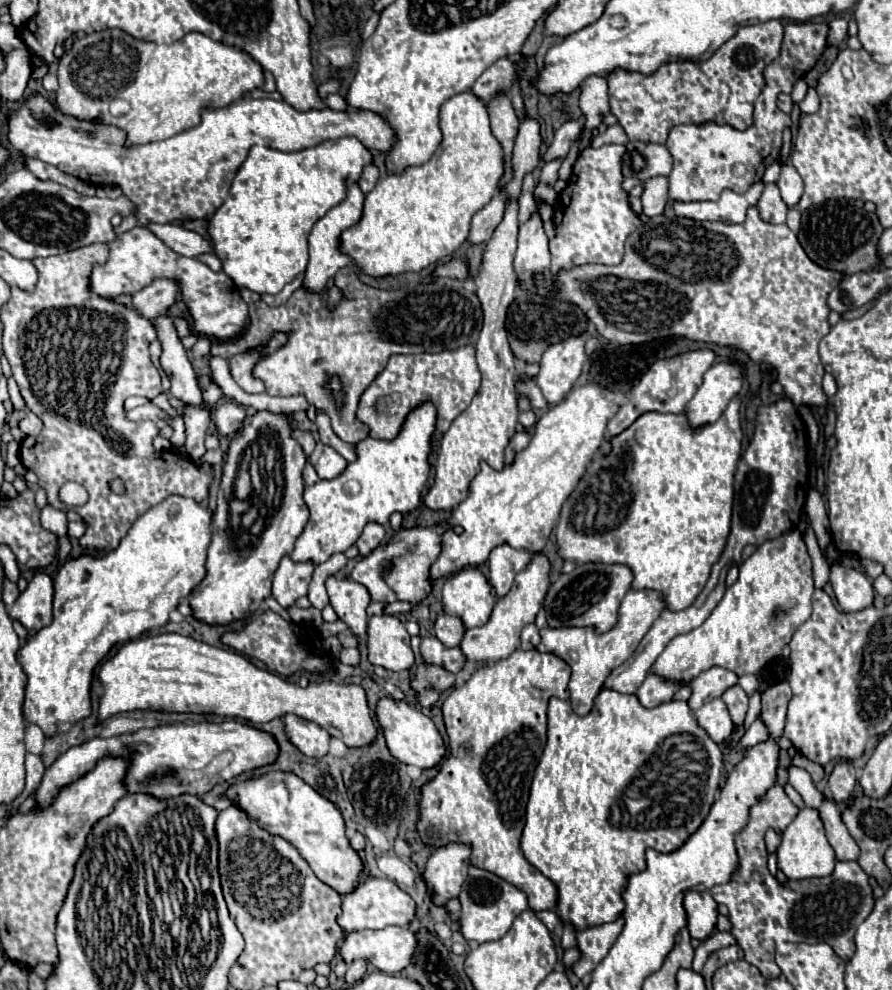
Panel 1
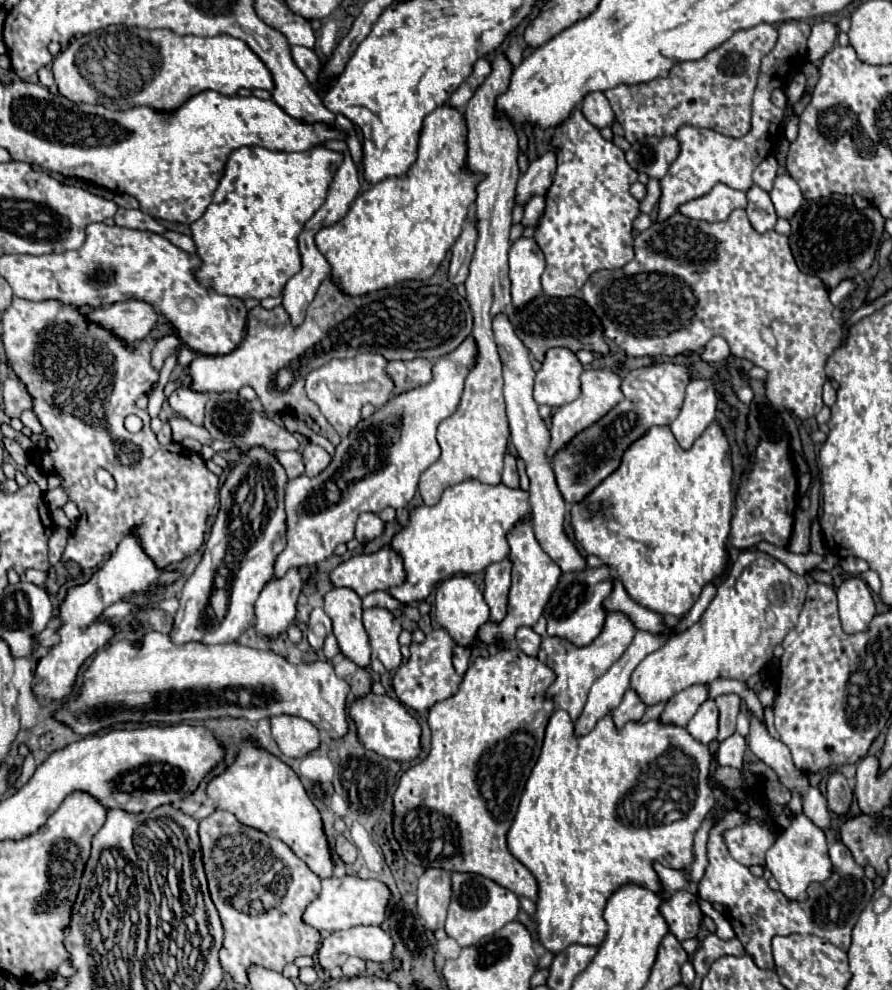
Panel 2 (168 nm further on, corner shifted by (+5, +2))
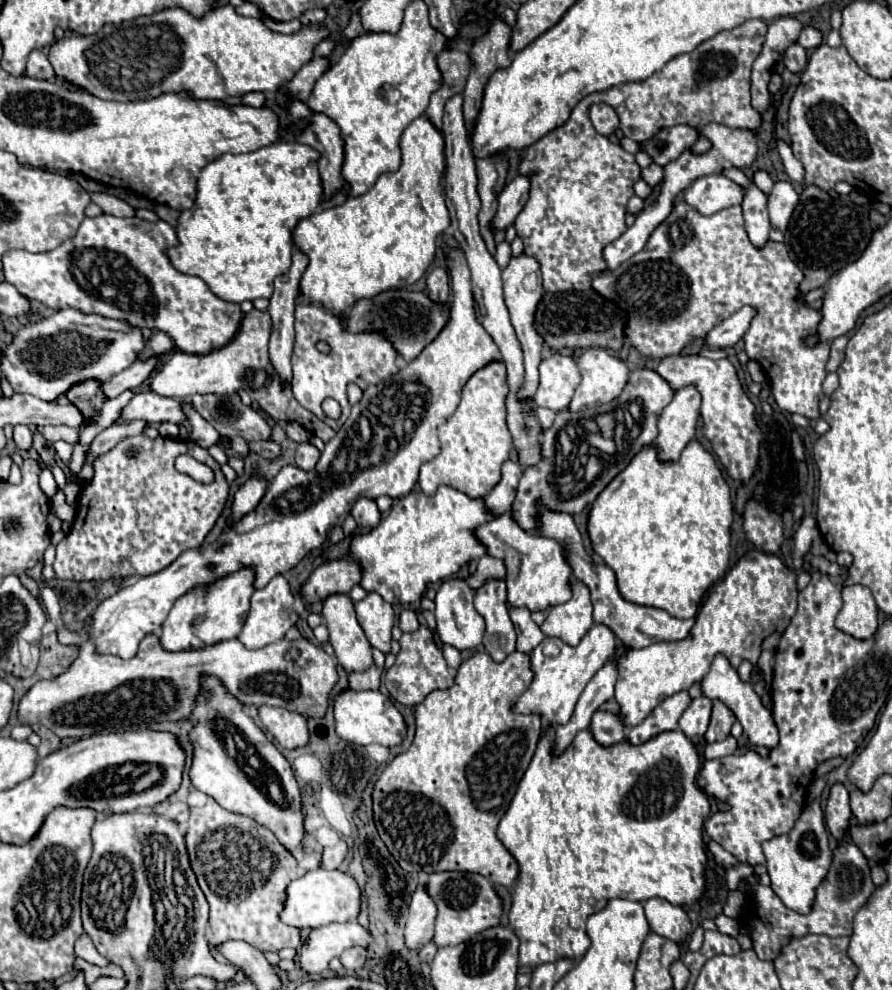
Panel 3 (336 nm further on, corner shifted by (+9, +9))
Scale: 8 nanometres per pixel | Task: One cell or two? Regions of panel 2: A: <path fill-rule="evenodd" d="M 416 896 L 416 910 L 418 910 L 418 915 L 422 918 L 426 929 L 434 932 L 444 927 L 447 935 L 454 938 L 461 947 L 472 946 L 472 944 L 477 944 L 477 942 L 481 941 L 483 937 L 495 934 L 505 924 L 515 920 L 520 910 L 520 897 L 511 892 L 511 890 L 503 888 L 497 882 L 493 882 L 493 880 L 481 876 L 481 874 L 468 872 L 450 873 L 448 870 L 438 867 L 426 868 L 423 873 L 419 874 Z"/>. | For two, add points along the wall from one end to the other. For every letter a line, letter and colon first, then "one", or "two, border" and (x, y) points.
A: two, border (451, 873), (451, 895), (444, 926)

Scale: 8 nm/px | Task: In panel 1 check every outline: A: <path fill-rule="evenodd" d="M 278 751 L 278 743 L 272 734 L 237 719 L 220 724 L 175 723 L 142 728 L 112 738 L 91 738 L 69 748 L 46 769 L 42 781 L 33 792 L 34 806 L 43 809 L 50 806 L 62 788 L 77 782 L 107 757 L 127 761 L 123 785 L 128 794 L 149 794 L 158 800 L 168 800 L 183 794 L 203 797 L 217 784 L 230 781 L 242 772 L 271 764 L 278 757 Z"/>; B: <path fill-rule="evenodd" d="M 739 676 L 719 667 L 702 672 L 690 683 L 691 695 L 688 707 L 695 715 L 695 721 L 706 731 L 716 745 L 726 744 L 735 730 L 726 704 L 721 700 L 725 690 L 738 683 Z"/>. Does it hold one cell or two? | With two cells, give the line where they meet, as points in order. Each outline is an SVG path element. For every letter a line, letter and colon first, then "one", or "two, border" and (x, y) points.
A: one
B: two, border (720, 698), (715, 697), (693, 713)

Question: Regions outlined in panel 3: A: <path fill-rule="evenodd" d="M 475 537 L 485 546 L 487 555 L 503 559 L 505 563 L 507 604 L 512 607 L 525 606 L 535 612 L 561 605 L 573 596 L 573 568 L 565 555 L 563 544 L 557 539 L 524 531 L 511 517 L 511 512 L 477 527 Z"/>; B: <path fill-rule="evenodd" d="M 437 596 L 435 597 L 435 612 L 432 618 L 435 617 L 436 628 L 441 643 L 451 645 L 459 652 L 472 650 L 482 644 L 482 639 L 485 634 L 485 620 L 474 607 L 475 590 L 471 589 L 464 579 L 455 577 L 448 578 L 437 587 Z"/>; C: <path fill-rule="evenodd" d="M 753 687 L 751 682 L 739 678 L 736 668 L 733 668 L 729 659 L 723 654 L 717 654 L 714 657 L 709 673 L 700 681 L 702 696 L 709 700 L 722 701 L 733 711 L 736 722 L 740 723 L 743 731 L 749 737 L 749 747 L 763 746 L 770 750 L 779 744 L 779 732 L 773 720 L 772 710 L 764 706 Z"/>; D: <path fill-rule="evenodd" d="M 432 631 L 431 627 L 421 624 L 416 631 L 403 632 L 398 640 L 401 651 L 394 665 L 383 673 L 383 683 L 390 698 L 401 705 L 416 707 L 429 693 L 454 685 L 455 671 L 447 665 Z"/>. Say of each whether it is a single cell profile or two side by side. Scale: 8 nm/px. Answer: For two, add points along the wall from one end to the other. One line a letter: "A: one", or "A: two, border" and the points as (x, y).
A: one
B: one
C: one
D: one

